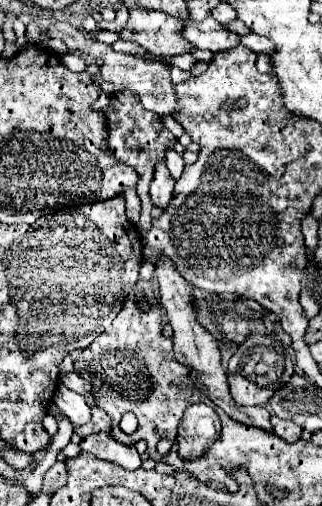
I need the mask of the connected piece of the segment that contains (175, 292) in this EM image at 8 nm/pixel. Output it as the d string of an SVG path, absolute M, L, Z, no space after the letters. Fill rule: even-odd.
M165 256L155 264L157 270L157 280L159 280L159 288L161 288L161 306L165 308L167 312L167 320L169 324L173 326L173 350L175 350L175 358L193 368L191 370L191 378L193 382L197 384L197 388L201 388L215 406L223 408L223 412L237 420L237 422L243 422L243 424L253 424L253 426L259 426L263 430L271 430L271 422L269 422L269 410L259 406L259 408L243 408L243 406L237 406L229 394L229 384L227 384L227 374L223 372L221 368L221 352L219 352L219 344L217 340L197 322L197 316L195 316L195 308L193 308L193 288L191 284L187 284L187 280L183 280L183 276L179 276L179 272L173 268L171 260L167 260Z

